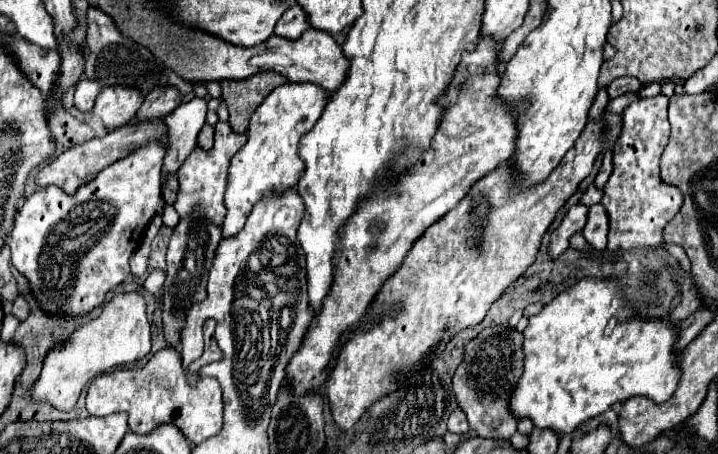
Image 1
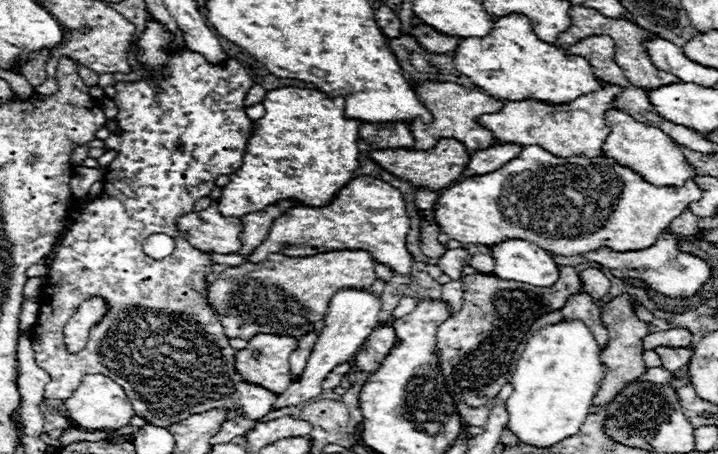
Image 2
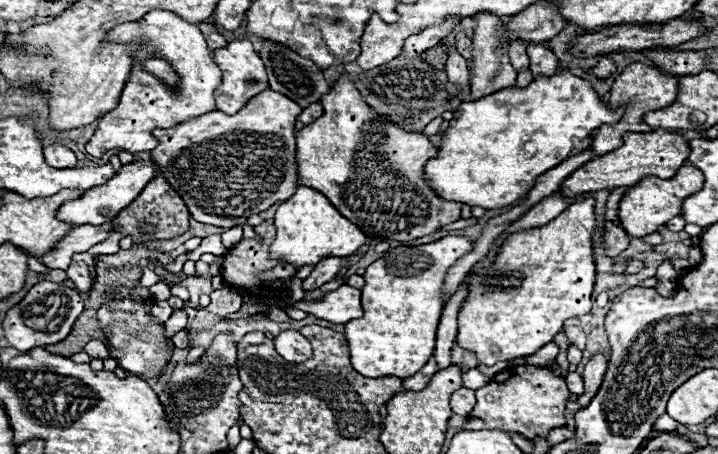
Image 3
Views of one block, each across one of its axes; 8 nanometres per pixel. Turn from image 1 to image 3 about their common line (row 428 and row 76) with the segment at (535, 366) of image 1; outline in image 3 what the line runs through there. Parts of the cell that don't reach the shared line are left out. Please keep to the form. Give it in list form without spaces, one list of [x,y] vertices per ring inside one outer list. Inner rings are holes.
[[[566,70],[556,72],[554,76],[540,76],[526,88],[506,88],[496,94],[484,96],[474,102],[462,102],[454,112],[454,120],[448,130],[442,134],[442,146],[436,158],[428,160],[424,166],[424,174],[428,176],[428,184],[444,196],[444,200],[456,200],[468,206],[482,206],[486,210],[504,208],[520,198],[524,198],[536,178],[550,168],[558,166],[564,158],[568,158],[576,140],[590,136],[602,124],[614,124],[622,118],[624,108],[610,110],[598,94],[592,90],[592,84],[572,76]]]

